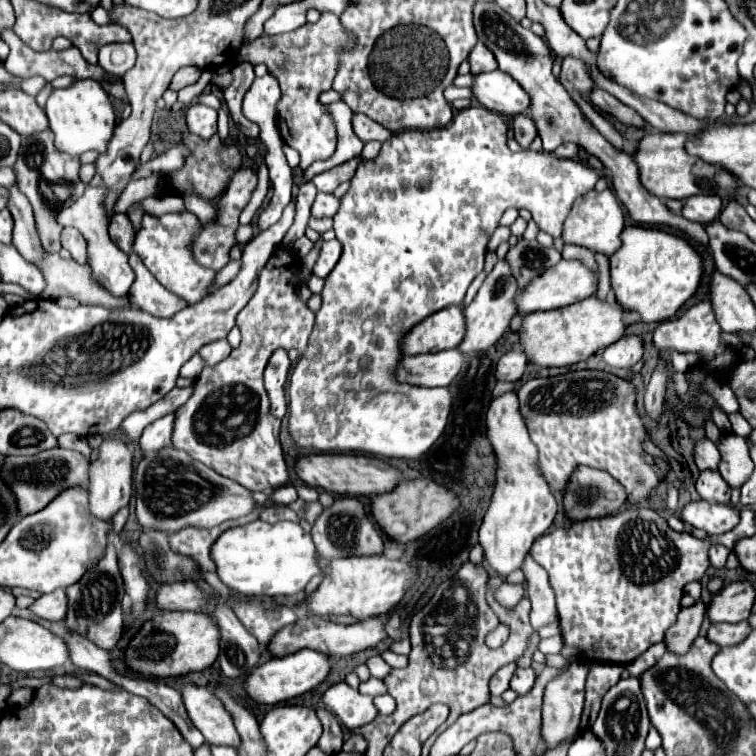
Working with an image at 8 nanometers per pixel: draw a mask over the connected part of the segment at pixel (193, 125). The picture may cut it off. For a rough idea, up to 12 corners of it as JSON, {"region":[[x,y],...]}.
{"region":[[207,105],[187,111],[189,133],[209,139],[217,133],[217,111]]}

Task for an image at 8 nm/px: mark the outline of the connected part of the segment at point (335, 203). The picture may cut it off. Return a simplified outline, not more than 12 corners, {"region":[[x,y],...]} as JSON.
{"region":[[317,193],[311,207],[315,219],[337,213],[339,199],[329,193]]}

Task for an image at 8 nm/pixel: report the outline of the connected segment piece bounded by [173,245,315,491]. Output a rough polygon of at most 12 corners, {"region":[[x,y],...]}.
{"region":[[277,245],[241,345],[175,411],[173,445],[273,491],[287,481],[263,371],[307,347],[301,261]]}

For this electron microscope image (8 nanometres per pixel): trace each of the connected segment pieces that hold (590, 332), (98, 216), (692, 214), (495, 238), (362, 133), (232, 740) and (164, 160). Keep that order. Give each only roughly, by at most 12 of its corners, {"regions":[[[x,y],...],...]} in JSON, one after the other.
{"regions":[[[591,295],[525,315],[537,367],[573,365],[625,335],[623,309]],[[87,185],[57,223],[89,243],[93,277],[125,297],[135,279],[127,253],[109,239],[105,191]],[[693,195],[681,215],[709,223],[723,209],[717,195]],[[497,227],[489,241],[489,251],[495,251],[501,241],[511,235],[509,227]],[[353,113],[351,125],[361,141],[387,141],[391,131],[367,115]],[[207,687],[181,689],[187,713],[211,745],[239,747],[223,701]],[[175,145],[147,161],[133,179],[165,175],[183,165],[189,151]]]}

